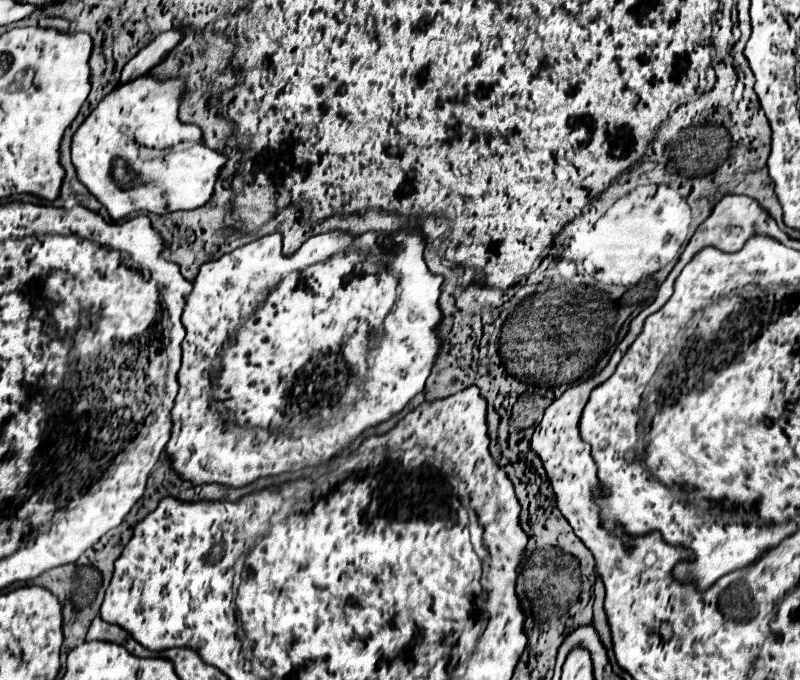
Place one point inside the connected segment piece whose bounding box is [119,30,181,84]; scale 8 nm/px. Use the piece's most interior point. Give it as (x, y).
(151, 55)

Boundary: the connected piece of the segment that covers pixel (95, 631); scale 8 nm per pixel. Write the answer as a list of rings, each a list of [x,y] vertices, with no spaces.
[[[97,616],[89,628],[89,634],[86,635],[86,641],[107,640],[107,642],[115,642],[121,644],[123,648],[127,648],[127,652],[131,652],[133,656],[153,656],[147,648],[143,648],[141,644],[137,644],[129,632],[125,632],[123,628],[109,624],[105,620],[101,620],[101,616]]]

